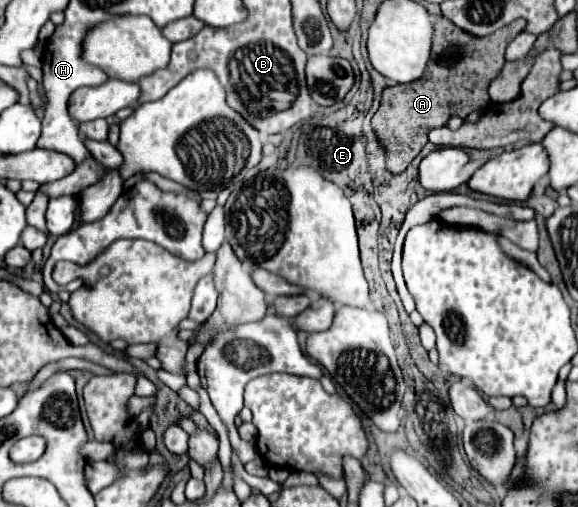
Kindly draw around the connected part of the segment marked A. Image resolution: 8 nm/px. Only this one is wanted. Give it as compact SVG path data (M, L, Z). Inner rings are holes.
M439 17L435 23L435 39L431 61L421 79L411 85L395 85L383 91L383 101L379 111L373 115L373 129L381 137L387 149L387 169L391 173L401 173L407 165L421 153L427 143L427 133L435 127L447 125L451 115L461 115L463 119L489 105L489 83L499 75L505 65L505 47L525 31L525 19L517 19L511 25L495 31L487 37L473 37L471 33L455 27L449 19Z

